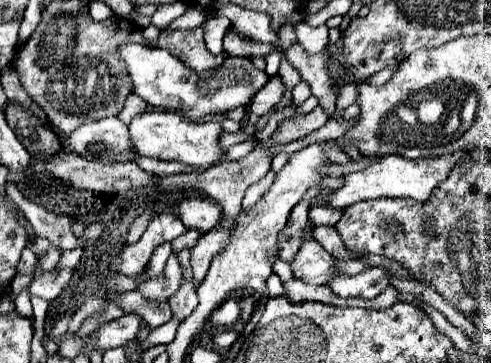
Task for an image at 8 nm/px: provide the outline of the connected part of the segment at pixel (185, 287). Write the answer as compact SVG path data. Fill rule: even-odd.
M182 279L180 283L180 289L170 297L170 305L172 305L172 311L174 315L182 321L186 319L198 305L198 295L196 295L196 285L192 281L186 281Z

